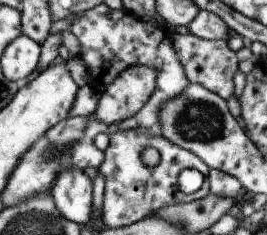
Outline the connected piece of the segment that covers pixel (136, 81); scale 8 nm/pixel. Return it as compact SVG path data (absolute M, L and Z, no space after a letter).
M149 66L126 68L102 92L92 115L106 125L131 118L147 104L155 85L153 70Z

